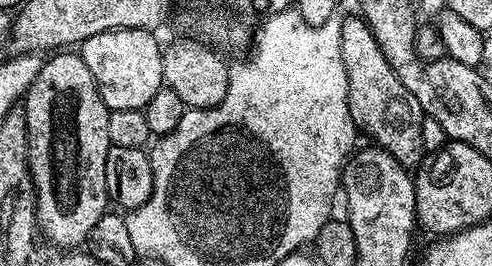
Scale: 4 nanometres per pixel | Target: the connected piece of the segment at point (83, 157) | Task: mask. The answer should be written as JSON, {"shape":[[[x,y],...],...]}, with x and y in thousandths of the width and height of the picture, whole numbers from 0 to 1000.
{"shape":[[[140,184],[126,188],[122,203],[102,203],[85,233],[79,289],[71,289],[59,323],[47,398],[59,504],[59,632],[67,654],[67,707],[75,718],[75,846],[81,880],[104,906],[106,925],[163,932],[175,910],[193,831],[201,831],[201,816],[226,778],[213,662],[217,575],[226,549],[217,515],[222,417],[209,395],[209,365],[201,365],[185,259],[177,259],[163,214]]]}

